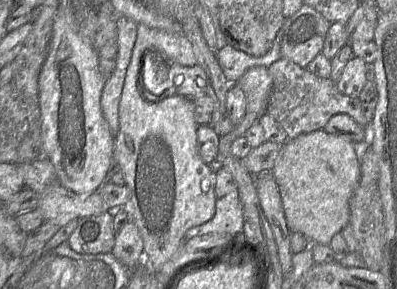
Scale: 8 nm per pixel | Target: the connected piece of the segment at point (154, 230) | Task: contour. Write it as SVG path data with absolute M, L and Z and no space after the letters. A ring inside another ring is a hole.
M137 24L136 40L132 49L130 63L126 70L125 80L124 80L121 98L119 102L119 111L118 111L119 130L116 133L114 138L113 161L123 171L124 178L125 178L125 185L130 190L130 200L126 206L123 206L123 208L127 208L127 211L129 211L129 219L135 223L143 239L143 245L144 245L143 263L149 266L150 269L152 269L153 271L156 271L156 270L159 270L167 261L169 261L174 256L174 254L187 241L187 240L184 240L184 236L187 230L189 230L192 227L201 225L213 217L215 213L215 202L217 198L215 194L215 183L216 183L215 173L212 167L202 160L198 150L198 143L197 143L198 124L194 117L193 100L188 97L177 95L177 94L164 96L163 94L166 92L164 89L164 85L161 85L158 88L158 90L156 90L157 94L152 93L149 89L147 89L149 92L144 92L140 84L140 81L142 78L142 72L144 71L144 68L143 68L144 56L147 52L149 52L149 55L151 57L156 57L158 59L161 59L171 66L175 64L179 64L183 66L194 66L197 64L197 61L195 58L195 54L193 51L193 46L191 42L182 32L169 32L165 30L150 28L144 24Z

